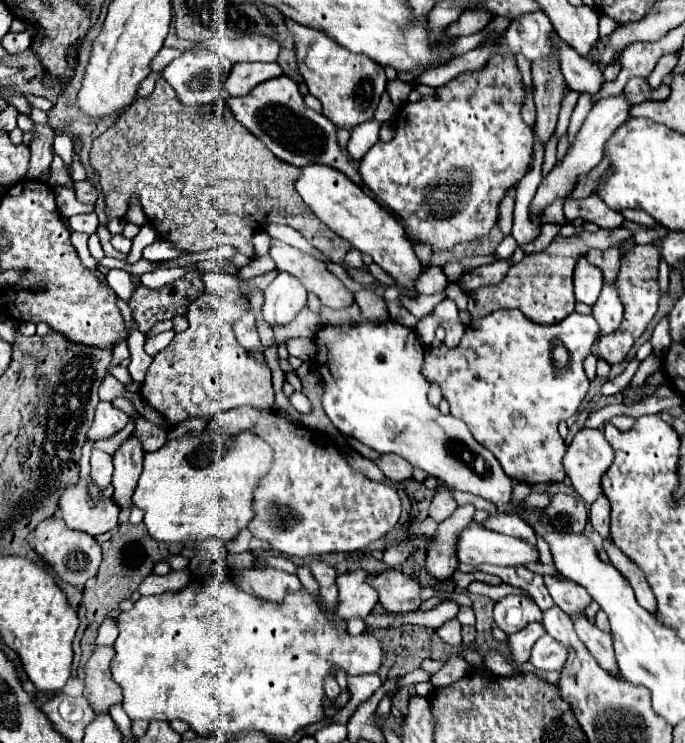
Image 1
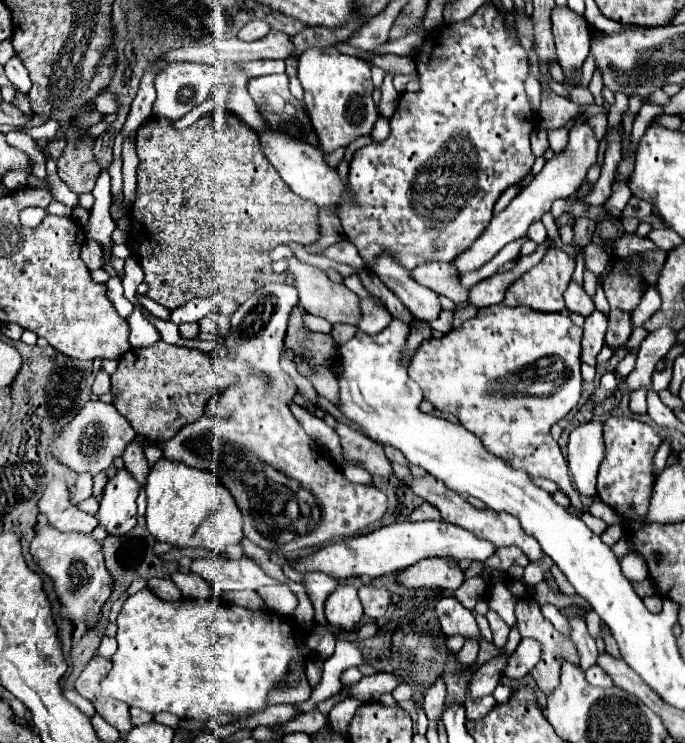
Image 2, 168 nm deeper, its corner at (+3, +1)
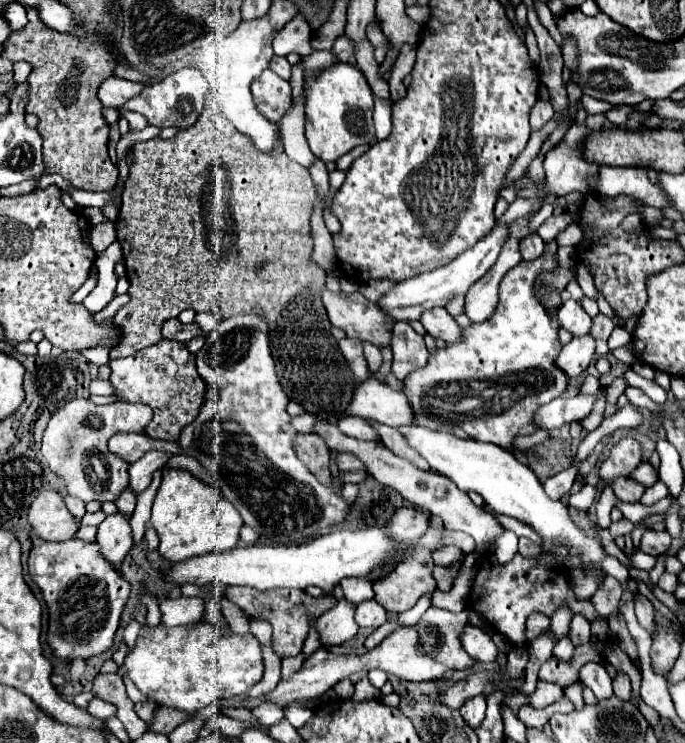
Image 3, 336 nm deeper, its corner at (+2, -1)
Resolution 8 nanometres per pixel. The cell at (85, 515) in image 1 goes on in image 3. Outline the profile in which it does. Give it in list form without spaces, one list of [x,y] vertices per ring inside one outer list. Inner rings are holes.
[[[44,490],[28,510],[28,522],[42,540],[70,540],[76,536],[80,524],[66,510],[64,498],[56,490]]]

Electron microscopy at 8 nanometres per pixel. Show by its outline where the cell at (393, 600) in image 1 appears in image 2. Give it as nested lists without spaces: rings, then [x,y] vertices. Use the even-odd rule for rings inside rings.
[[[365,586],[359,590],[359,600],[361,600],[361,606],[363,606],[363,612],[373,618],[373,620],[379,620],[385,616],[387,612],[387,606],[389,606],[389,592],[383,590],[383,588],[375,588],[375,586]]]

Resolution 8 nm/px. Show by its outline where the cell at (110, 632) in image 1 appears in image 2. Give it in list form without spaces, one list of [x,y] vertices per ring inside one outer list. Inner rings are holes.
[[[105,636],[105,638],[101,640],[99,654],[101,654],[103,658],[111,658],[111,656],[115,654],[115,650],[117,650],[117,640],[115,640],[115,638],[109,638],[109,636]]]

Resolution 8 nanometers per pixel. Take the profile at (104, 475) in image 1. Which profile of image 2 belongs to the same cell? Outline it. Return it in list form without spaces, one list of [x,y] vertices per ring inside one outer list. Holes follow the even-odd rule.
[[[79,476],[75,486],[71,488],[71,494],[69,494],[69,502],[73,506],[77,506],[79,502],[83,502],[85,498],[91,496],[91,486],[93,486],[93,478],[91,476]]]

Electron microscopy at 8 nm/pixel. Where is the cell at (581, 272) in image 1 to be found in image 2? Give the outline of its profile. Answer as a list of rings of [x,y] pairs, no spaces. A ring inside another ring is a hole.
[[[571,282],[569,288],[565,290],[565,308],[569,312],[581,314],[583,318],[587,318],[595,308],[593,308],[593,300],[587,296],[587,292],[583,290],[583,286]]]

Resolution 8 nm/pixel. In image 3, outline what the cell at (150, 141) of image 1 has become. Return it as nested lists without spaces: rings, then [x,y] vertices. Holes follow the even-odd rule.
[[[208,106],[204,108],[200,120],[194,126],[190,126],[188,130],[180,132],[178,136],[174,136],[170,140],[152,138],[148,142],[134,144],[134,166],[130,168],[130,176],[126,178],[126,188],[122,194],[122,208],[120,208],[120,214],[116,220],[116,236],[118,236],[118,242],[122,244],[126,274],[130,280],[128,294],[132,296],[132,300],[124,308],[120,308],[118,314],[114,316],[114,322],[122,328],[122,342],[120,342],[120,346],[110,350],[110,358],[114,360],[114,358],[122,358],[122,356],[132,356],[140,348],[146,348],[146,346],[160,342],[162,322],[168,318],[176,318],[186,308],[192,308],[196,312],[210,312],[210,310],[222,312],[222,318],[230,318],[240,312],[260,312],[270,320],[272,356],[276,360],[278,378],[280,378],[284,390],[288,392],[290,400],[300,402],[306,408],[306,412],[310,412],[310,414],[326,412],[332,418],[340,418],[340,412],[348,406],[348,402],[352,398],[354,376],[352,376],[344,356],[340,354],[336,340],[330,334],[330,322],[328,322],[326,310],[320,300],[320,290],[324,286],[326,274],[316,264],[310,262],[310,254],[312,254],[312,246],[314,246],[314,238],[310,232],[310,216],[312,216],[312,206],[316,200],[318,200],[318,190],[310,178],[308,168],[298,166],[294,160],[290,160],[282,152],[276,152],[272,156],[258,152],[254,148],[254,144],[250,142],[250,138],[240,134],[224,116],[212,112]]]

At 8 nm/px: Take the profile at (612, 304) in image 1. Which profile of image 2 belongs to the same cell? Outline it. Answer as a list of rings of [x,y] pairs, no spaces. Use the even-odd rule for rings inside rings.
[[[593,312],[589,320],[583,324],[583,342],[581,342],[581,362],[595,366],[597,354],[605,344],[605,332],[607,332],[607,316],[601,312]]]

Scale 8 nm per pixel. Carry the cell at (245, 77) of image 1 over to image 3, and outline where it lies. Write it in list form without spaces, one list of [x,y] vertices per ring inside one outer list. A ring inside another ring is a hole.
[[[274,56],[268,68],[270,68],[270,70],[274,70],[274,72],[276,72],[280,78],[284,78],[284,80],[290,80],[292,66],[288,64],[288,60],[286,60],[286,58],[282,58],[282,56]]]

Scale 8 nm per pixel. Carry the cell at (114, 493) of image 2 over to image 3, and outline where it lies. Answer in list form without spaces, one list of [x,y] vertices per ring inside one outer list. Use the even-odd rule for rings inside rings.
[[[116,512],[104,518],[104,522],[98,524],[98,536],[96,544],[100,546],[102,556],[114,564],[114,568],[120,566],[126,552],[132,548],[132,528],[130,518],[124,512]]]

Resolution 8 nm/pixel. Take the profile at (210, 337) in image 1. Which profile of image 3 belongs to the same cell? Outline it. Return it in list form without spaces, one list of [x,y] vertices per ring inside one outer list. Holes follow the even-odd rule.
[[[160,340],[154,346],[138,350],[138,354],[132,354],[128,358],[116,358],[110,360],[110,384],[114,386],[114,394],[120,402],[130,404],[146,404],[152,408],[154,418],[146,426],[146,434],[154,440],[178,440],[182,428],[190,424],[198,414],[200,406],[204,404],[206,394],[206,382],[198,376],[194,356],[186,352],[186,346],[180,342]]]

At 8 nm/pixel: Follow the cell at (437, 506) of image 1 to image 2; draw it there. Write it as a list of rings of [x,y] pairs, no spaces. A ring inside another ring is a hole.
[[[423,502],[419,508],[415,508],[413,512],[411,512],[411,516],[409,516],[409,520],[411,522],[419,522],[419,520],[439,520],[441,518],[441,514],[435,510],[435,508],[431,508],[431,504],[429,502]]]

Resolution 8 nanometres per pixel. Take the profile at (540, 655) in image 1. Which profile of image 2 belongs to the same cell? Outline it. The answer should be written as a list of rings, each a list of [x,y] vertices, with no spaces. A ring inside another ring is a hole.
[[[523,638],[517,646],[517,650],[509,656],[507,660],[507,666],[503,668],[501,676],[505,678],[513,678],[513,680],[519,680],[523,678],[525,674],[529,674],[529,670],[539,662],[541,658],[541,648],[535,640],[529,640],[529,638]]]

